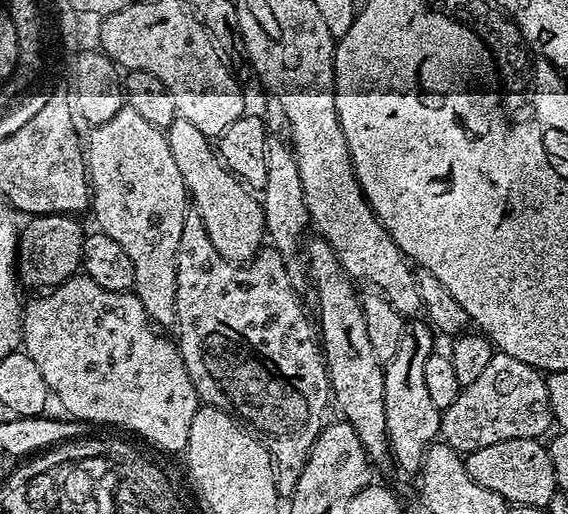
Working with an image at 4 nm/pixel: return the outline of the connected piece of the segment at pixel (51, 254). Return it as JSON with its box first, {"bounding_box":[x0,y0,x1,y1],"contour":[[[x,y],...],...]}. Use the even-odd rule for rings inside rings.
{"bounding_box":[17,215,86,289],"contour":[[[38,215],[28,220],[29,224],[23,227],[19,235],[19,258],[17,273],[22,284],[37,289],[52,289],[61,283],[66,283],[71,276],[78,274],[81,267],[81,254],[85,244],[86,228],[77,224],[78,220],[71,215]]]}

